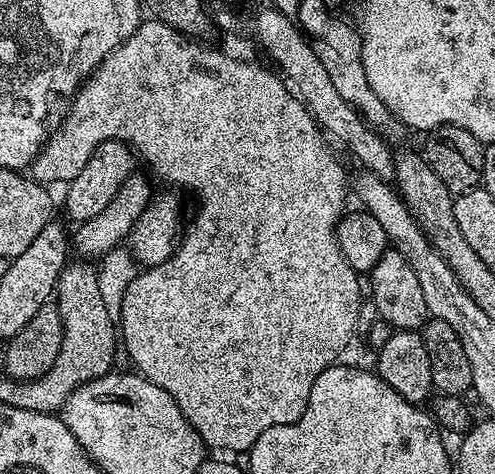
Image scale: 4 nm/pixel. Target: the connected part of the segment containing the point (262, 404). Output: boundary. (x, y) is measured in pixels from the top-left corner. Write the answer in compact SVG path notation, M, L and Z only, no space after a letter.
M154 19L144 20L137 27L137 31L133 31L133 35L129 35L127 41L122 41L122 43L95 68L94 73L83 82L81 88L74 94L73 100L70 102L70 104L72 103L71 110L68 111L67 118L63 121L63 126L61 126L56 133L54 130L54 132L44 140L43 148L40 149L39 153L35 156L35 160L32 161L29 166L29 173L34 180L42 182L43 185L47 187L53 186L54 181L69 183L74 177L81 175L81 167L85 167L89 155L102 141L126 141L142 160L143 157L147 160L148 167L151 168L161 180L168 181L168 183L171 184L168 186L179 187L175 185L184 185L184 187L199 200L199 206L195 209L195 218L193 218L192 221L190 218L189 224L186 226L179 244L175 246L173 256L165 259L165 263L152 265L144 268L142 271L136 272L135 277L129 283L129 287L123 293L123 301L119 304L117 310L117 325L121 330L122 348L123 345L127 348L127 353L131 356L132 363L136 365L132 366L134 366L142 376L148 377L153 383L157 383L157 387L161 387L165 391L169 391L169 395L173 395L173 399L177 403L177 407L181 407L185 419L189 419L189 423L197 431L197 435L201 435L204 446L206 446L208 450L228 449L231 453L246 454L253 447L253 443L257 443L257 439L261 439L261 435L265 435L265 431L269 431L269 427L281 427L285 423L293 423L297 419L301 419L301 415L309 403L309 391L313 391L313 383L317 383L317 375L321 375L321 371L325 371L330 365L336 364L336 362L342 358L339 356L346 351L347 344L351 341L351 336L356 336L357 333L359 302L361 300L359 281L361 281L361 277L360 274L353 271L353 267L349 267L349 263L345 263L345 255L341 255L341 247L335 234L336 229L339 228L340 221L342 221L345 216L345 210L348 208L346 205L347 193L349 197L349 177L347 181L347 169L339 162L338 155L331 150L332 142L329 140L328 134L319 128L318 123L315 122L314 115L307 110L306 105L304 105L298 96L289 88L288 82L284 80L274 68L271 68L272 70L266 69L263 65L254 65L251 61L242 61L239 57L230 57L229 54L222 53L219 49L210 49L209 46L203 44L207 43L194 37L187 37L173 27L169 27L163 21L156 21Z

